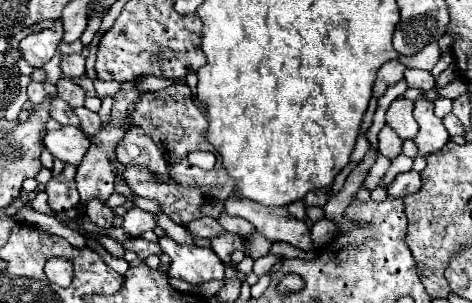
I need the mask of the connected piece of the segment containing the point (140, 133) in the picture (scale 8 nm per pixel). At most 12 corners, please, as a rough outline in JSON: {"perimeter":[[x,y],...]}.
{"perimeter":[[140,126],[116,148],[126,166],[140,164],[168,174],[162,150]]}

